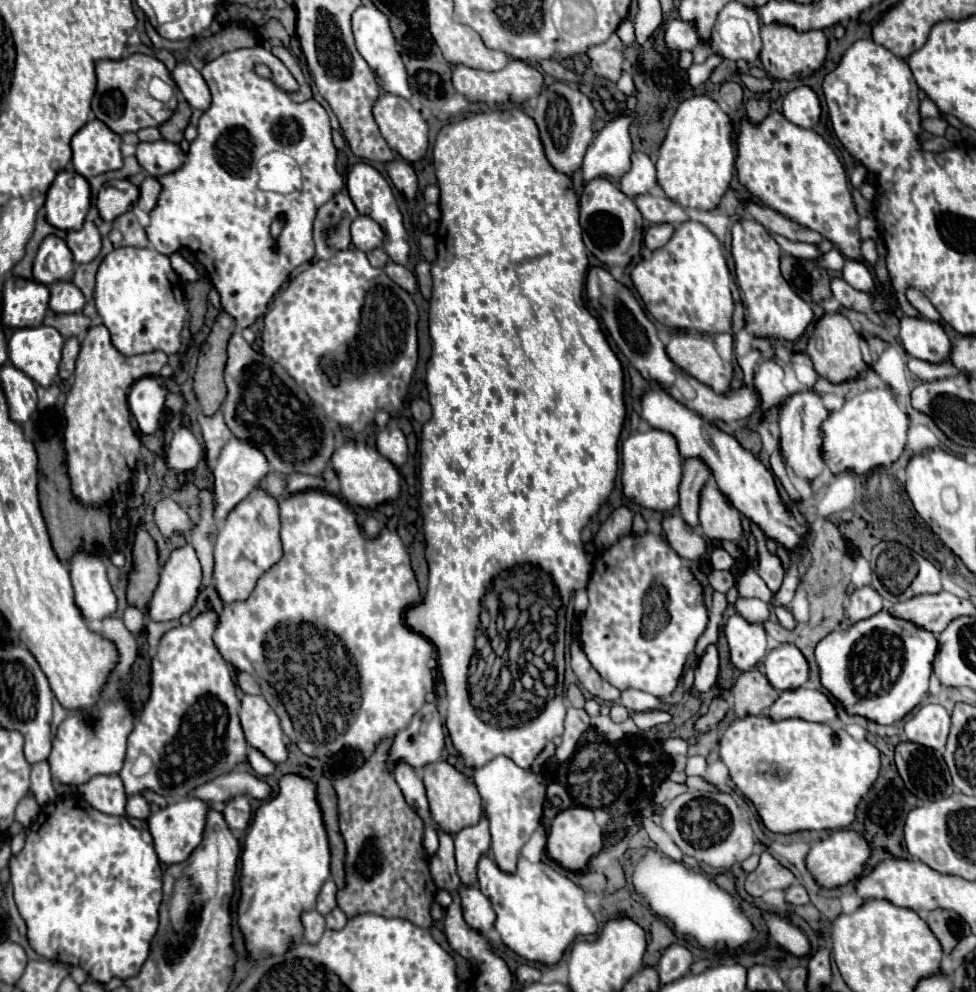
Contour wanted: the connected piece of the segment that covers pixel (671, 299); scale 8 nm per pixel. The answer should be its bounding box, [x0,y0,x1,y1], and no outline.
[632,220,734,335]

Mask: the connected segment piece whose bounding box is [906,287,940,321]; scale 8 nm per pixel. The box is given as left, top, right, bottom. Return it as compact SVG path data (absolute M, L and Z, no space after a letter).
M908 287L908 289L906 289L906 299L912 303L912 307L916 307L916 309L922 313L922 317L932 319L932 321L940 321L940 313L932 307L932 303L930 303L918 289Z

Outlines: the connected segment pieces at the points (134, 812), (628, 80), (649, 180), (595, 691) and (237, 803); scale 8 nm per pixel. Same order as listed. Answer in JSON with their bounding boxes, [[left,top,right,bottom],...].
[[128,795,150,819],[616,69,634,95],[620,153,656,197],[572,643,620,703],[224,795,252,833]]

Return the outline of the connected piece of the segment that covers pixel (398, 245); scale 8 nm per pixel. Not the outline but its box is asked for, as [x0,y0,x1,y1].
[346,163,410,265]

